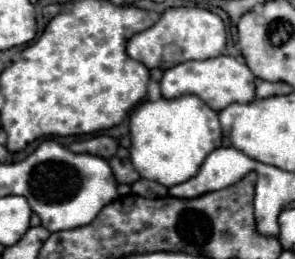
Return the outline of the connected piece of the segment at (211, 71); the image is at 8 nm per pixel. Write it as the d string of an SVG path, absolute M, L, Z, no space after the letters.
M218 56L210 60L192 60L192 62L184 62L174 68L168 68L160 80L160 88L162 88L164 98L178 98L184 94L194 94L202 98L202 102L206 102L212 110L220 112L228 104L234 104L234 102L240 102L240 104L252 102L256 98L254 80L256 76L246 64L238 62L232 56Z

